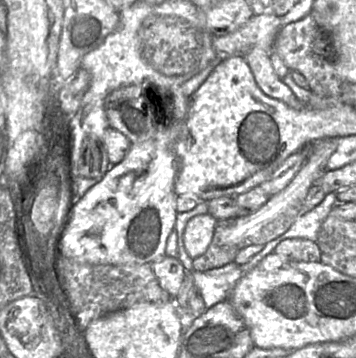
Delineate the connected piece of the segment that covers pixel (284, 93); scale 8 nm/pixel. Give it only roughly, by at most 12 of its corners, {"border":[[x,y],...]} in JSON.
{"border":[[254,47],[243,57],[264,94],[304,107],[275,74],[270,52]]}

